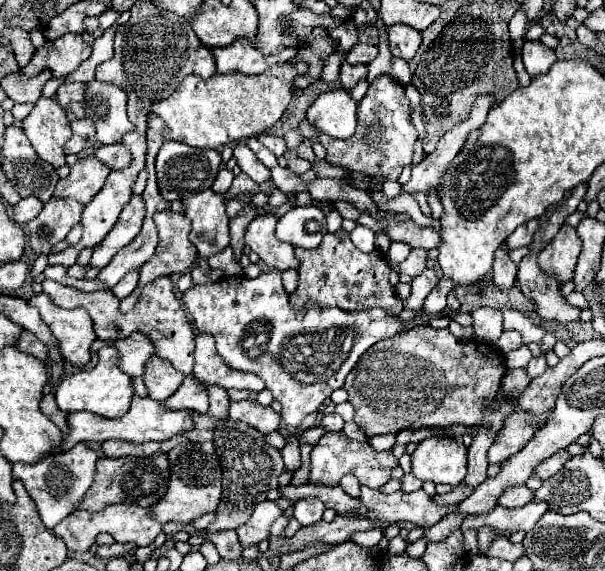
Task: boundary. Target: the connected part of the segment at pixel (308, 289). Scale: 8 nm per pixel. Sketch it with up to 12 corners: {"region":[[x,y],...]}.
{"region":[[349,232],[295,248],[293,306],[305,302],[395,316],[403,310],[381,252]]}

